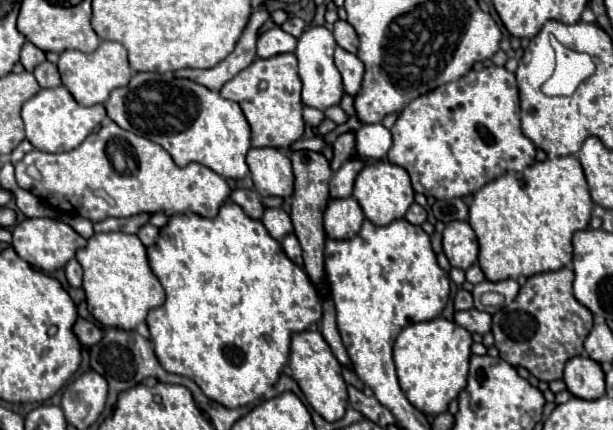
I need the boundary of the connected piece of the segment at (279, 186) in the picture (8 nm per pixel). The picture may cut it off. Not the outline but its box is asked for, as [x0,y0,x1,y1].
[247,148,293,198]

